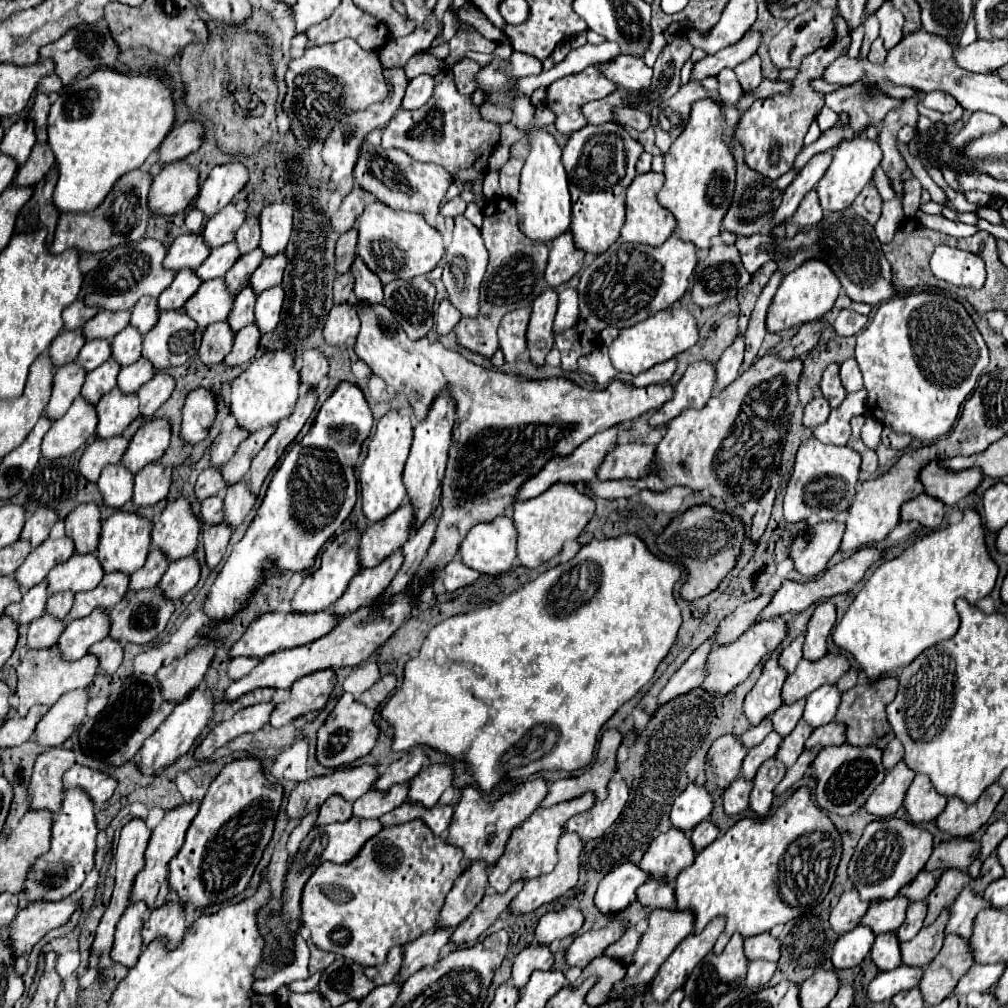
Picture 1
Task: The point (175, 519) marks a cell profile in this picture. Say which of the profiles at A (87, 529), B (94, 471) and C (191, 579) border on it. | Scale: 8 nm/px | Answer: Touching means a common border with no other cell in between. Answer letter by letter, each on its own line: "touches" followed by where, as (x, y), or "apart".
A: apart
B: apart
C: touches (181, 558)

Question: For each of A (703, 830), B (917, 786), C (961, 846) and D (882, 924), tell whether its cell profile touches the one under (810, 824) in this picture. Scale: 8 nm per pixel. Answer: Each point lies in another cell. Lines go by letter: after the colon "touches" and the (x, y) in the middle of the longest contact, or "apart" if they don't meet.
A: touches (707, 844)
B: apart
C: apart
D: apart

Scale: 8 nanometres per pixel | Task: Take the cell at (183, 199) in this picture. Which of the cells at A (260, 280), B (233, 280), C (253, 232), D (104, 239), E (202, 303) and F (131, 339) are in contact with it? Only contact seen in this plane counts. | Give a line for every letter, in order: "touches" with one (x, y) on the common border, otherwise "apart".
A: apart
B: apart
C: apart
D: touches (148, 197)
E: apart
F: apart

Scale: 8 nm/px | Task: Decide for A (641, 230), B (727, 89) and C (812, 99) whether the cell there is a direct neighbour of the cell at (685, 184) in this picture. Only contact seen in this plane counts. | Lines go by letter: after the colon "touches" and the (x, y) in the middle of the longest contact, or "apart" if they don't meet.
A: touches (663, 206)
B: touches (724, 118)
C: touches (727, 144)

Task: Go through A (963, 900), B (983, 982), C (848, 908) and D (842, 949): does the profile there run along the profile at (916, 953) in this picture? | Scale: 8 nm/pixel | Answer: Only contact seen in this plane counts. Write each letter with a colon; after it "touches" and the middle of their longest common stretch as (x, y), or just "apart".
A: touches (948, 920)
B: apart
C: apart
D: apart

